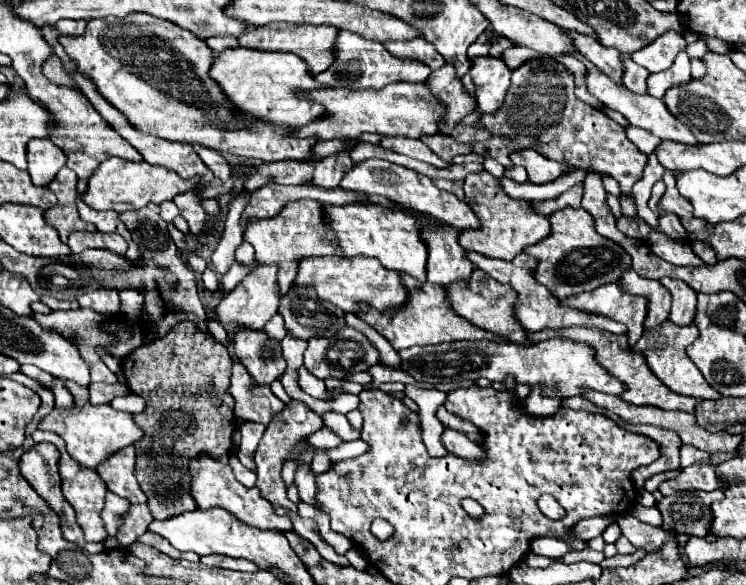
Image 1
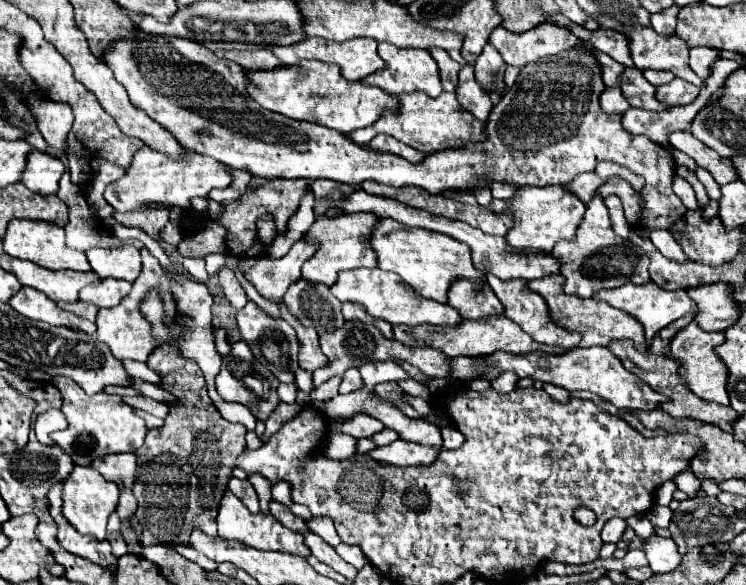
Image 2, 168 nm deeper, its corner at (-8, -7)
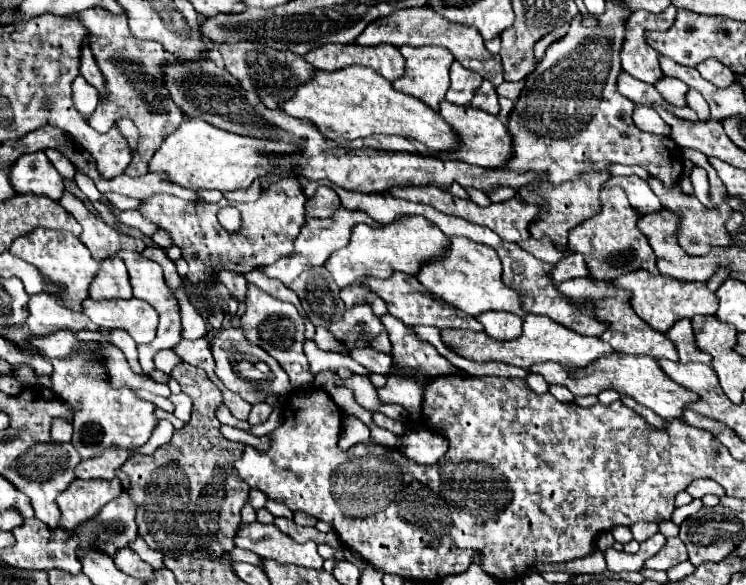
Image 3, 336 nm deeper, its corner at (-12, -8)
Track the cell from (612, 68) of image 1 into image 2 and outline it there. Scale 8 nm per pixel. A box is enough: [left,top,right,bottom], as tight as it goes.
[620,67,666,111]

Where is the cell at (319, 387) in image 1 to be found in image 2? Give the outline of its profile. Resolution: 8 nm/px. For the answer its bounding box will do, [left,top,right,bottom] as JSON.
[295,369,313,394]

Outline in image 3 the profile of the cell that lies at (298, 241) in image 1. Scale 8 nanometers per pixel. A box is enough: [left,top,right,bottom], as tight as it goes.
[326,216,450,288]

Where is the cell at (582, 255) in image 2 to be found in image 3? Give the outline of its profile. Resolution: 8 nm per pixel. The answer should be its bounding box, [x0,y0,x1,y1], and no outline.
[568,186,658,280]

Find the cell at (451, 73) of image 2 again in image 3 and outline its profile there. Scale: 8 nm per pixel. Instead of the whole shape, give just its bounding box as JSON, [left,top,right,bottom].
[446,62,482,104]

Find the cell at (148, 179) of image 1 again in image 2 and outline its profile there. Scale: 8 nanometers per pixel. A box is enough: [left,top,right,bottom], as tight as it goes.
[104,147,232,213]

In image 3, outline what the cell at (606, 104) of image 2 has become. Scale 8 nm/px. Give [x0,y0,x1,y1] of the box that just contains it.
[634,106,668,136]

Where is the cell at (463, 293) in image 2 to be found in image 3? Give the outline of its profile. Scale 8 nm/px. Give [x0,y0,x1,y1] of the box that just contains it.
[478,312,522,340]

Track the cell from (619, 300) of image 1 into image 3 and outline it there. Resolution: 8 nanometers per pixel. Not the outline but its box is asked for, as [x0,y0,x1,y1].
[612,270,722,332]

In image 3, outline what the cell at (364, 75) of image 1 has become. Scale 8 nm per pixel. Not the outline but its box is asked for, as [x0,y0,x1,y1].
[392,46,454,112]

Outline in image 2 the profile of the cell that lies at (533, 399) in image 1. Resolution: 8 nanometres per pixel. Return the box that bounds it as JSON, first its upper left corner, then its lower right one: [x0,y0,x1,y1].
[544,385,570,403]

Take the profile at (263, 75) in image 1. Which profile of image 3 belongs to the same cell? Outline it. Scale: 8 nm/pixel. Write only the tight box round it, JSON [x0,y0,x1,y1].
[280,66,458,152]

